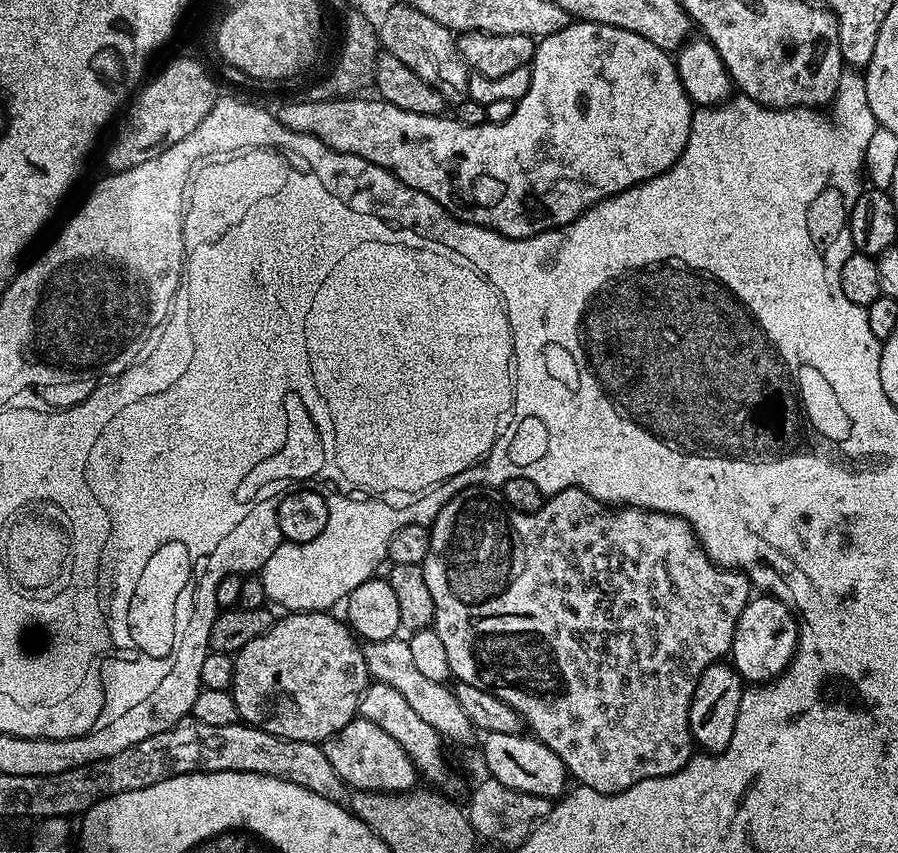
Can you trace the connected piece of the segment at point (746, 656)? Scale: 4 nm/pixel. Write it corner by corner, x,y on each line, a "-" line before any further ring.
756,594
742,610
738,626
734,630
734,642
730,663
740,679
752,686
767,684
781,676
788,668
796,643
800,637
800,625
795,612
771,594

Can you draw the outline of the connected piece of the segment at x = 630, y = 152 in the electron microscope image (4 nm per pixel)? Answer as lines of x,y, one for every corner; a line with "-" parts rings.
574,22
558,34
550,34
537,43
536,57
532,59
530,67
532,70
530,90
522,99
516,101
516,109
512,117
501,124
487,123
482,126
466,126
455,118
444,120
443,115
414,114
410,110
402,110
379,98
373,99
374,101
352,98
347,102
331,103
297,99
294,104
282,105
278,110
278,117
292,132
311,132
334,152
349,152
366,162
382,166
391,176
396,177
408,188
413,188
434,198
434,202
438,202
450,215
465,220
467,224
477,224
487,231
497,232
506,238
515,240
525,240
531,236
573,224
579,216
596,204
609,200
612,196
617,196
618,193
635,187
636,184
645,184
647,180
670,170
686,150
686,142
690,138
694,105
688,99
686,90
682,86
682,78
676,69
675,59
658,46
654,46
654,42
642,38
642,34
634,34
630,30
622,30
618,26
602,26
594,22

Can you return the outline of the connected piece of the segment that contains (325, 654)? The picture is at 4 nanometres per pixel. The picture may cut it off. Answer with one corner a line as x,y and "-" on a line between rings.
327,611
323,612
294,612
284,614
273,623
272,629
266,634
262,634
262,638
254,638
254,642
246,642
246,646
242,646
240,651
235,653
234,659
234,678
232,679
231,694
232,701
236,707
237,717
243,723
250,725
251,728
261,728
270,734
278,734
278,738
294,738
298,742
310,742
311,744
320,744
328,740
334,734
338,734
338,730
342,730
342,726
346,726
352,720
357,719
360,710
360,699
362,694
368,689
370,677
366,670
366,658
364,657
363,647
358,643
357,637
351,628
343,619
335,620
334,617
328,616

